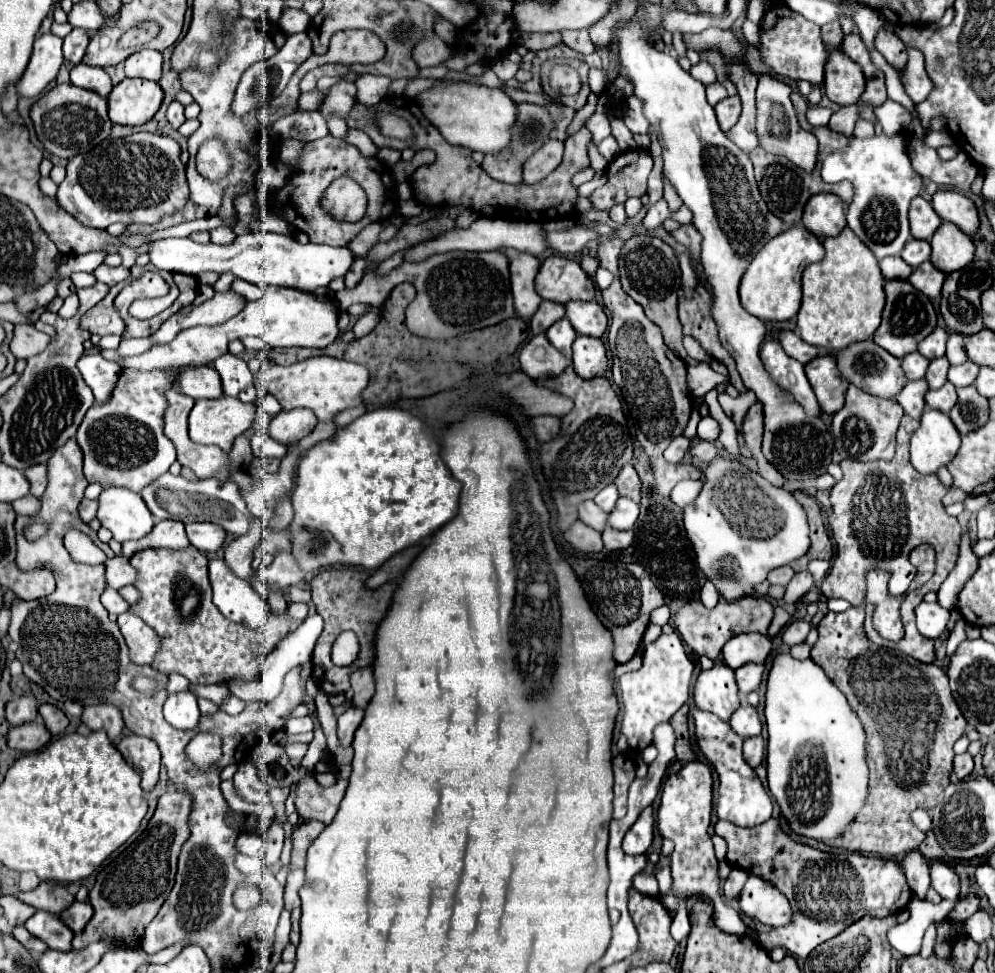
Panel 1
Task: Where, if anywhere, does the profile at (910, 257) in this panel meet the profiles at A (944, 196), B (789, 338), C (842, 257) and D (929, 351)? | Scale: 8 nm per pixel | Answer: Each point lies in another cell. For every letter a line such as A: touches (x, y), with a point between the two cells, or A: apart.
A: apart
B: apart
C: apart
D: apart

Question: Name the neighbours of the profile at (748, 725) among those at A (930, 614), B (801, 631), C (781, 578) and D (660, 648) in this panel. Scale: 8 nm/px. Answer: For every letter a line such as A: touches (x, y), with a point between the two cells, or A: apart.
A: apart
B: apart
C: apart
D: apart

